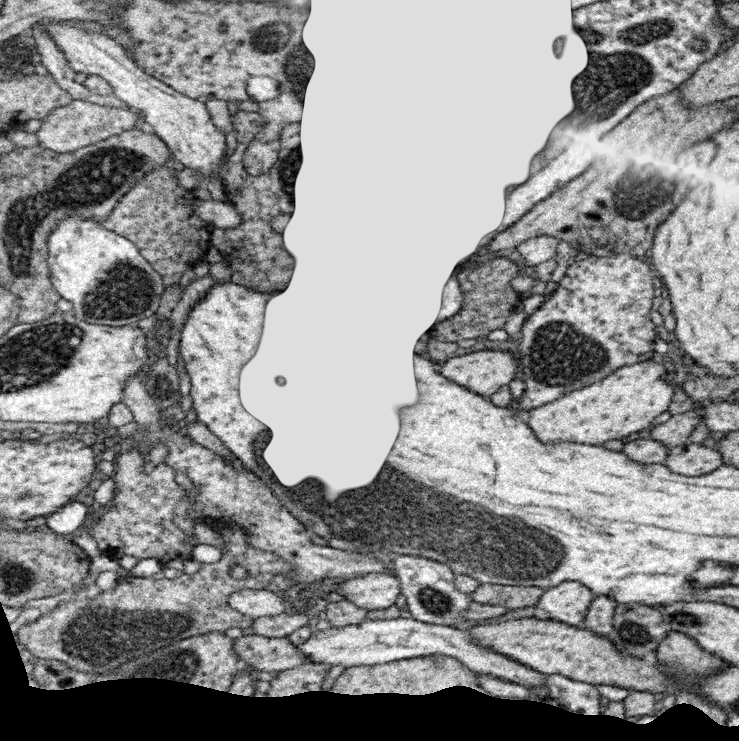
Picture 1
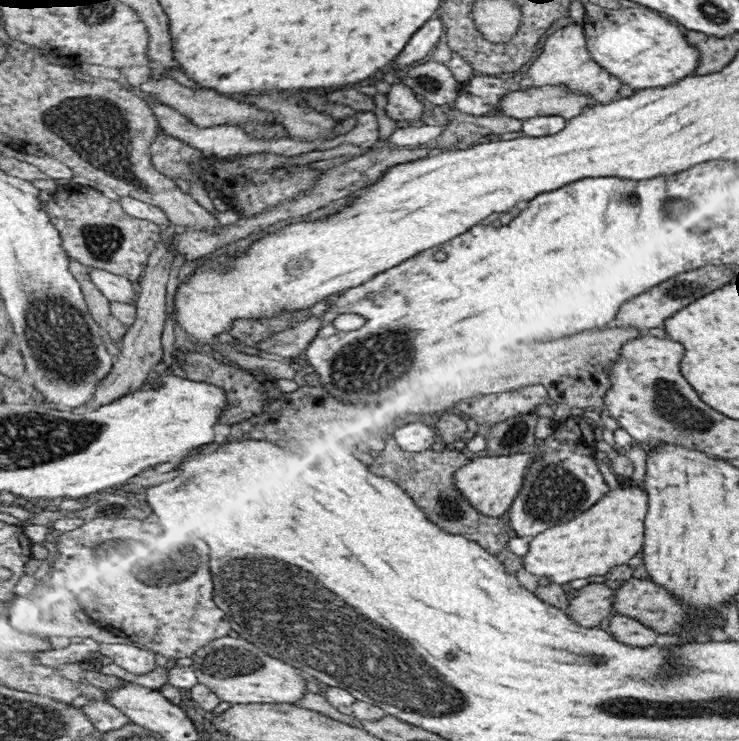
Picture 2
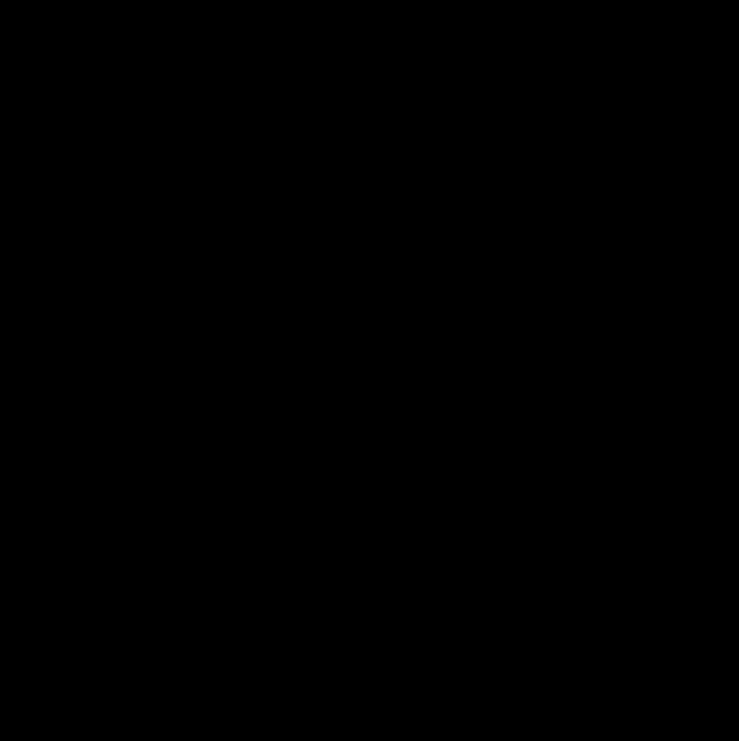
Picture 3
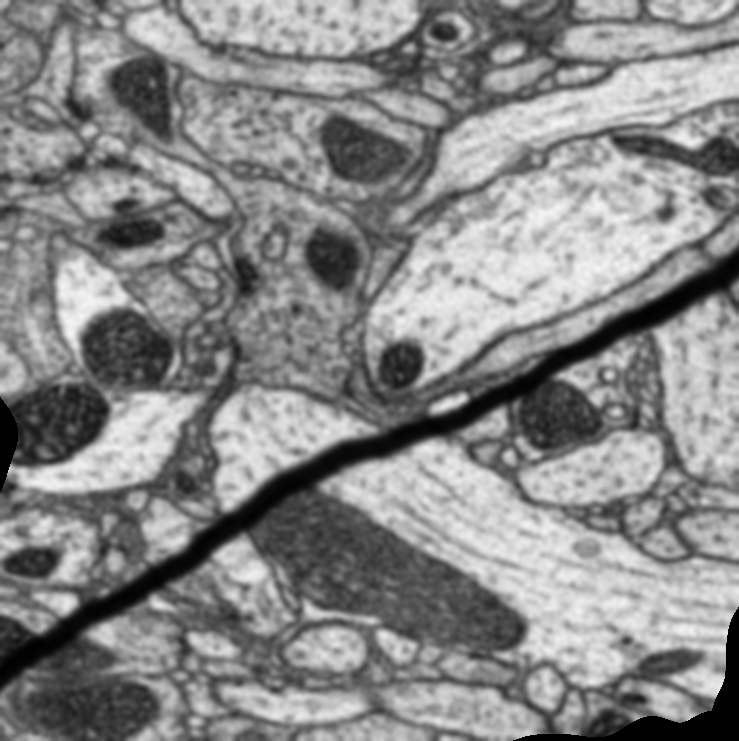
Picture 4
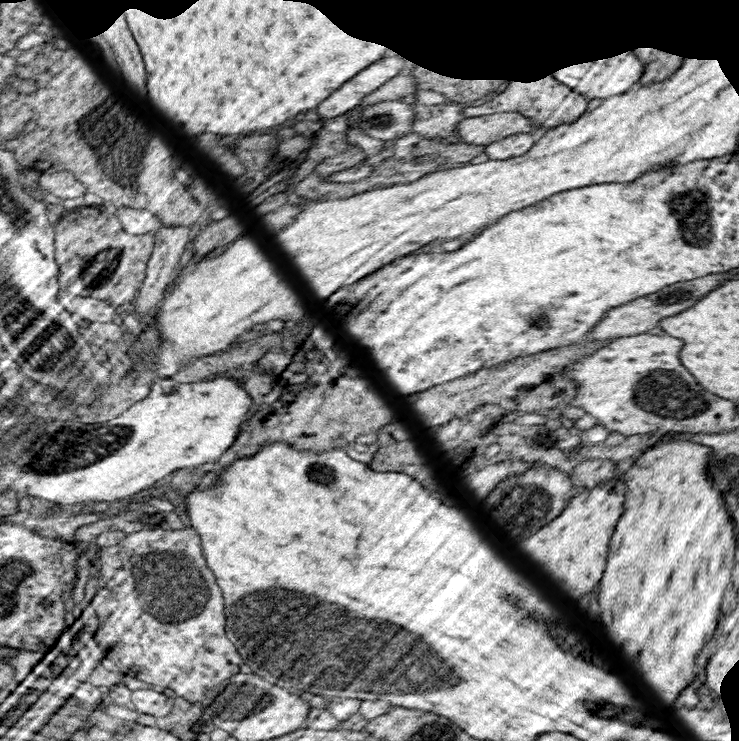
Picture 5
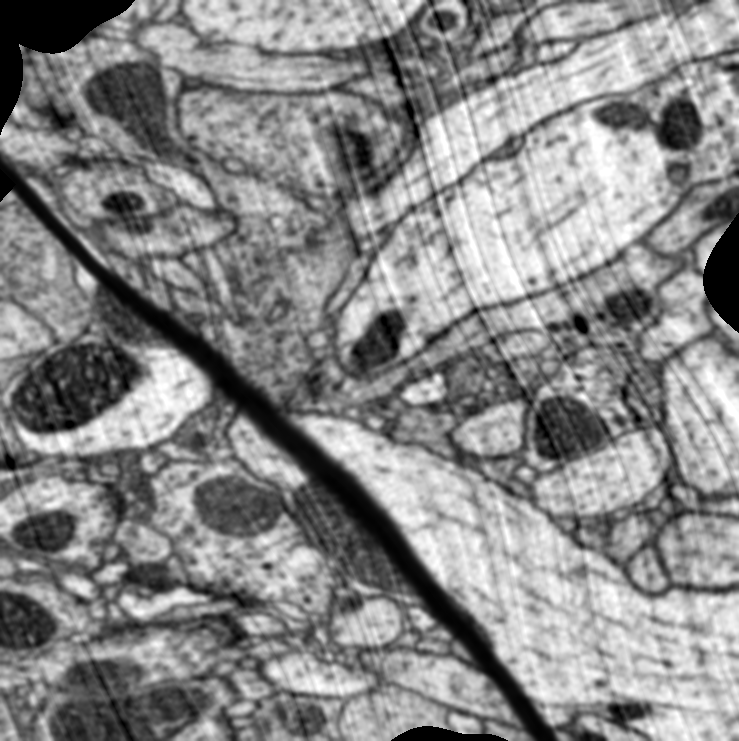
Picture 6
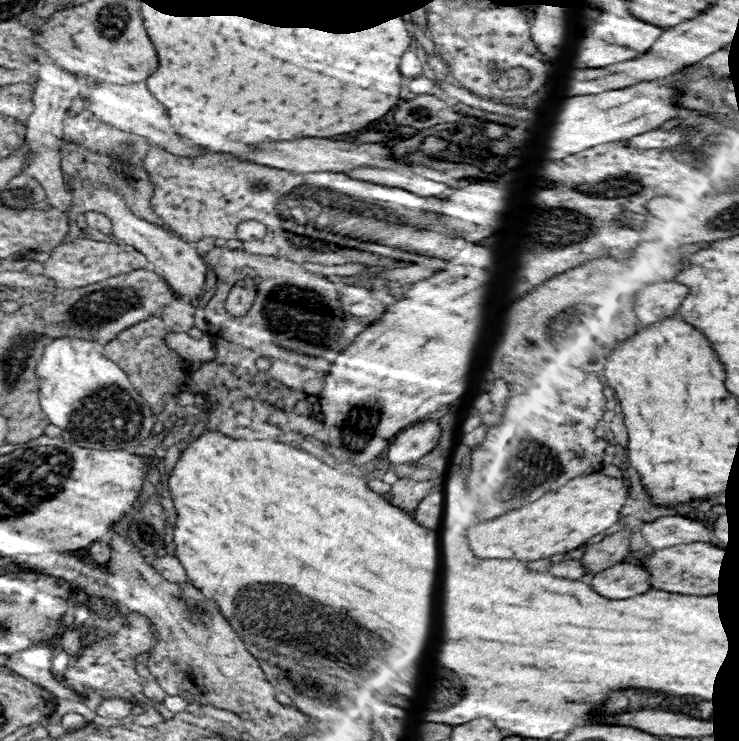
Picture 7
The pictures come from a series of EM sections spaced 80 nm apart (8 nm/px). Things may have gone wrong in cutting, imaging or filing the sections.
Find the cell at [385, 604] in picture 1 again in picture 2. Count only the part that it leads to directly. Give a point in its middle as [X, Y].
[239, 673]

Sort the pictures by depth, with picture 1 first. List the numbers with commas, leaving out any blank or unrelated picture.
1, 7, 4, 6, 2, 5

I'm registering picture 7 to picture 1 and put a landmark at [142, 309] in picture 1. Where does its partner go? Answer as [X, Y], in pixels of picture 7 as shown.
[129, 441]

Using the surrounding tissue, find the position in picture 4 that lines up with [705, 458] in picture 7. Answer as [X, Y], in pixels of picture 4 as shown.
[738, 422]

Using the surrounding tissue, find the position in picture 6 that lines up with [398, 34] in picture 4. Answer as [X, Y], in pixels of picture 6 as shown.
[401, 25]

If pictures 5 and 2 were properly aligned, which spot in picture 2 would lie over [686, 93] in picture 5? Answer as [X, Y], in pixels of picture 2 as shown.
[725, 90]

